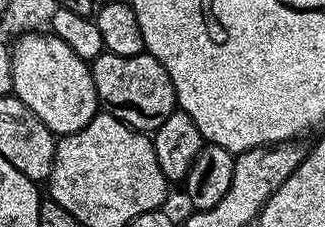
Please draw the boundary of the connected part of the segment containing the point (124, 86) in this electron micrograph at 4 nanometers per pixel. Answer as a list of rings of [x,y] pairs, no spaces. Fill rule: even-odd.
[[[102,51],[90,64],[90,73],[96,86],[99,105],[129,128],[140,132],[153,133],[176,111],[178,99],[172,86],[172,78],[168,78],[168,70],[156,62],[149,52],[141,52],[135,56],[121,56]]]

